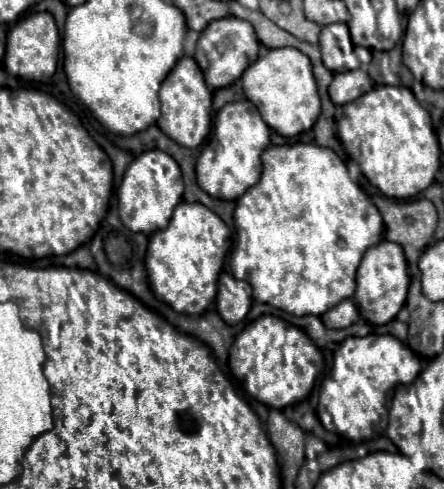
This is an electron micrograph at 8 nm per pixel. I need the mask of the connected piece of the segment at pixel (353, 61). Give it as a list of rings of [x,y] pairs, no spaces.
[[[345,23],[322,27],[319,36],[321,58],[332,73],[357,69],[372,60],[371,50],[355,46],[352,42],[347,42],[347,39],[351,39],[351,36]]]

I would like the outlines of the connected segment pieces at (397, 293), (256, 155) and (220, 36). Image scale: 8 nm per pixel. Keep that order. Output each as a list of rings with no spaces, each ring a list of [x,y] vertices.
[[[380,241],[378,245],[370,247],[356,273],[356,293],[352,301],[356,301],[356,307],[360,315],[372,323],[372,325],[386,325],[396,317],[396,313],[402,309],[408,293],[408,271],[406,271],[406,259],[404,251],[400,249],[398,243],[390,241]]]
[[[248,101],[226,103],[216,115],[214,137],[202,149],[196,161],[198,185],[214,199],[238,199],[246,189],[250,189],[262,173],[262,151],[270,145],[270,129],[262,121],[258,109]]]
[[[224,17],[218,21],[212,21],[200,35],[194,51],[196,63],[200,65],[204,79],[208,81],[210,89],[220,89],[236,81],[252,61],[258,57],[258,39],[254,33],[254,27],[248,21],[236,19],[236,17]]]

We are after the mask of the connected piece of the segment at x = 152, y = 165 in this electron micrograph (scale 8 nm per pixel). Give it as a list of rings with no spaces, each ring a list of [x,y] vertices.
[[[154,149],[136,157],[124,173],[122,185],[118,189],[118,213],[124,221],[124,227],[134,233],[154,233],[168,225],[172,209],[182,201],[184,181],[178,163],[164,151]]]

